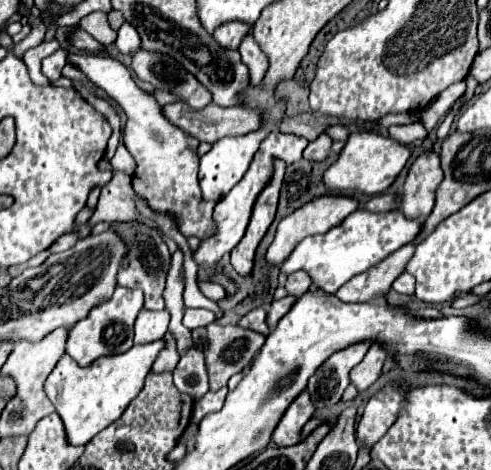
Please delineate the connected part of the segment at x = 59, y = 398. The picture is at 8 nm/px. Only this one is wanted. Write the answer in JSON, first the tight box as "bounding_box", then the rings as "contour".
{"bounding_box":[46,340,164,446],"contour":[[[164,340],[132,346],[128,352],[120,356],[104,356],[88,368],[80,368],[68,354],[64,354],[60,364],[56,364],[54,372],[46,380],[46,394],[54,404],[58,416],[62,418],[66,442],[70,446],[88,444],[98,432],[102,432],[118,420],[118,416],[124,412],[130,400],[134,400],[142,390],[144,378],[148,376],[162,348]]]}

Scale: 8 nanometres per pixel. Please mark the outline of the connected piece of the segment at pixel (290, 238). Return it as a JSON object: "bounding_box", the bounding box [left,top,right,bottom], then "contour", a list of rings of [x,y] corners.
{"bounding_box":[266,194,358,264],"contour":[[[326,194],[326,196],[318,196],[310,202],[306,202],[304,206],[300,206],[296,212],[292,212],[290,216],[286,216],[280,224],[278,224],[278,232],[276,232],[276,238],[274,242],[270,244],[268,248],[268,254],[266,254],[266,260],[270,264],[282,264],[290,254],[292,250],[296,248],[298,242],[302,242],[306,236],[314,236],[314,234],[322,234],[322,232],[328,232],[330,228],[342,224],[346,220],[346,216],[350,216],[354,210],[358,210],[358,200],[356,198],[350,198],[350,196],[336,196],[336,194]]]}

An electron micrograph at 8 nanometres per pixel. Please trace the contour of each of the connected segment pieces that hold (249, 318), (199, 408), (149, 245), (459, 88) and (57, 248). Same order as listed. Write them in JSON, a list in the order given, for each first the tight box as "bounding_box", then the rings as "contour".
[{"bounding_box":[240,308,270,336],"contour":[[[254,308],[252,312],[248,312],[240,322],[240,326],[248,328],[248,330],[254,330],[254,332],[260,332],[264,336],[270,334],[270,328],[266,324],[266,310],[264,308]]]},{"bounding_box":[192,388,228,424],"contour":[[[220,388],[216,392],[210,390],[200,400],[196,400],[194,402],[194,410],[192,410],[192,424],[198,424],[206,414],[220,410],[224,406],[226,394],[228,394],[228,388]]]},{"bounding_box":[112,224,170,310],"contour":[[[112,224],[120,236],[124,236],[128,244],[128,268],[118,272],[118,284],[124,288],[140,288],[144,292],[144,308],[146,310],[164,310],[164,282],[166,282],[166,272],[170,268],[170,252],[162,238],[156,234],[152,228],[144,228],[142,224]]]},{"bounding_box":[422,80,466,130],"contour":[[[462,80],[462,82],[456,82],[456,84],[452,84],[452,86],[448,86],[444,92],[440,92],[440,94],[426,106],[426,110],[422,112],[424,118],[426,118],[426,120],[422,120],[424,126],[426,126],[428,130],[432,130],[432,128],[436,126],[436,122],[440,120],[440,116],[444,116],[444,114],[450,110],[450,106],[452,106],[464,92],[466,92],[466,82],[464,82],[464,80]]]},{"bounding_box":[48,232,78,254],"contour":[[[75,232],[65,234],[64,236],[61,236],[54,244],[52,244],[48,250],[51,252],[51,254],[65,251],[74,246],[78,239],[78,234]]]}]

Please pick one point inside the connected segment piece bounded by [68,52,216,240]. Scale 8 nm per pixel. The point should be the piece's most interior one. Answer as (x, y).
(166, 176)

